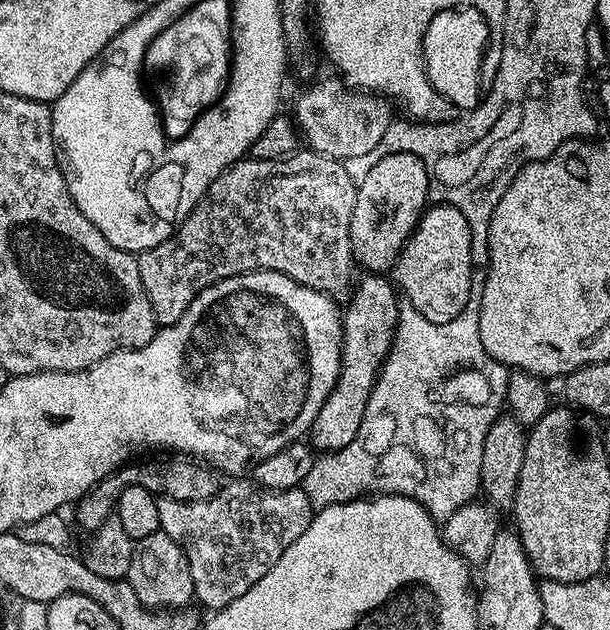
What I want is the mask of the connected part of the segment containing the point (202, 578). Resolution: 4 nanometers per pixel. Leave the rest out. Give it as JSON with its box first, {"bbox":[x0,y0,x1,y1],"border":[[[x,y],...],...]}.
{"bbox":[158,477,315,612],"border":[[[237,477],[227,482],[209,500],[187,501],[173,498],[158,498],[159,521],[161,530],[167,533],[173,541],[181,546],[189,562],[191,577],[193,578],[193,594],[196,602],[210,607],[210,612],[221,611],[231,601],[243,597],[251,585],[258,583],[268,571],[272,569],[287,553],[287,549],[311,525],[315,514],[313,503],[301,487],[292,487],[286,491],[272,491],[260,487],[249,477]]]}

